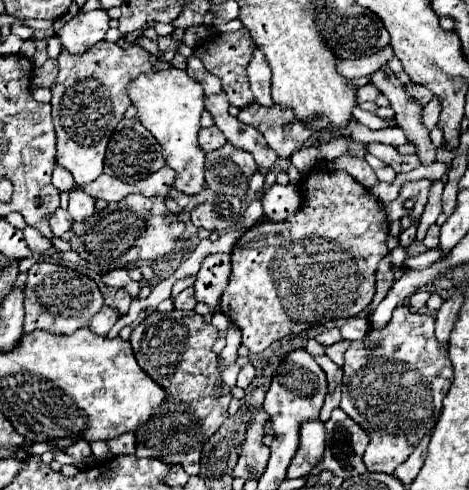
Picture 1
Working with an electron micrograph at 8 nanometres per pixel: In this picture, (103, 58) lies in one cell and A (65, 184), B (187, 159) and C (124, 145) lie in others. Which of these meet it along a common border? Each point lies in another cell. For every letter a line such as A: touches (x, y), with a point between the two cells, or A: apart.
A: touches (68, 171)
B: touches (131, 81)
C: touches (108, 142)

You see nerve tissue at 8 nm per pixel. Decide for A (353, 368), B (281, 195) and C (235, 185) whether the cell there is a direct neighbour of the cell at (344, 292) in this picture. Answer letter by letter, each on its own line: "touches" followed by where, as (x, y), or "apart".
A: apart
B: touches (294, 212)
C: apart

